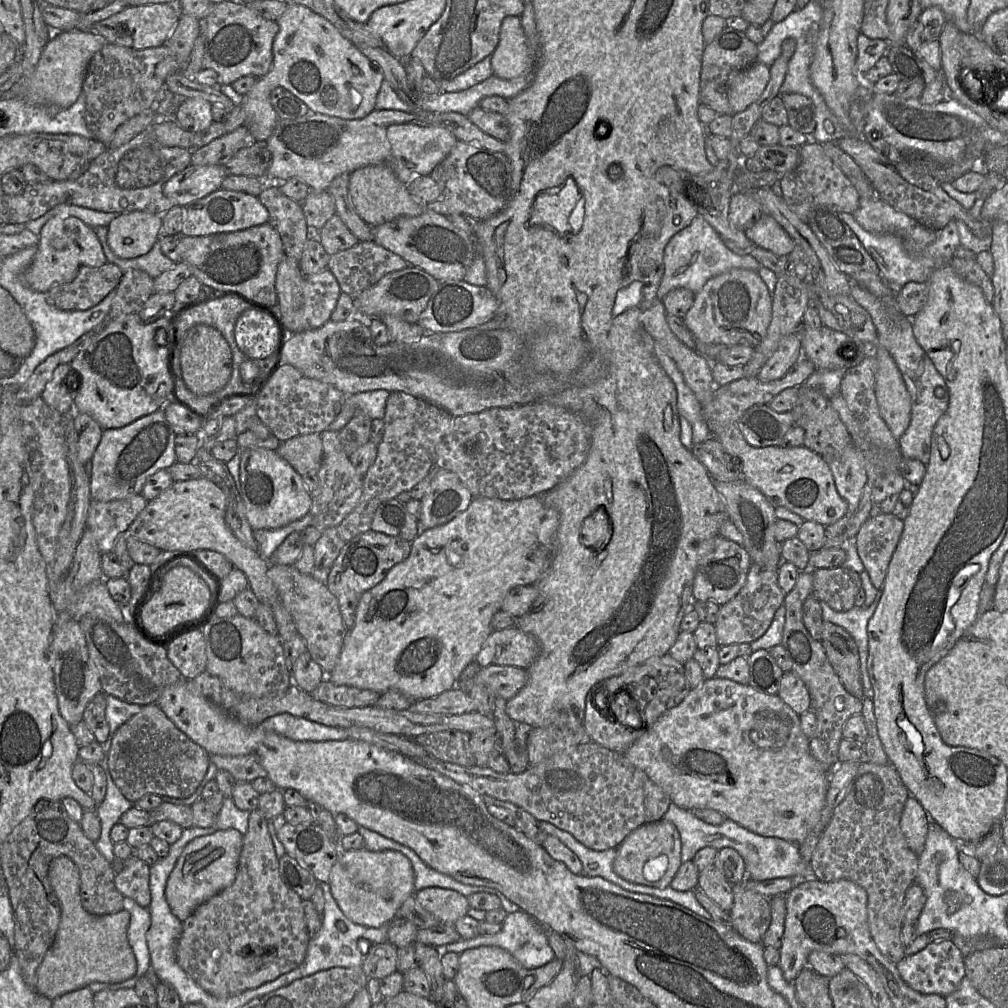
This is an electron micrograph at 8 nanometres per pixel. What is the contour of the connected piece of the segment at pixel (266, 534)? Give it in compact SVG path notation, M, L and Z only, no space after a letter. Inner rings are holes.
M311 513L278 529L254 530L253 535L258 543L257 551L264 559L270 561L276 549L283 543L288 535L292 532L301 533L307 526L313 526L313 517Z

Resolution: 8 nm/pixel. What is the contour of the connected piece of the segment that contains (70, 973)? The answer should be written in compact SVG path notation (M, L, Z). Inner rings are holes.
M67 856L50 863L48 880L59 900L61 919L55 939L37 969L34 989L54 1000L94 982L114 984L134 977L137 961L127 937L130 912L104 916L88 913L81 903L79 869Z

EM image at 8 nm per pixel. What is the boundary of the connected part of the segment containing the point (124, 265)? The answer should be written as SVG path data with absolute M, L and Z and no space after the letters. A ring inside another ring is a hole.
M97 226L91 228L93 228L102 245L107 262L117 265L123 272L131 269L142 270L151 278L155 279L164 271L171 269L175 264L163 254L159 240L157 240L151 250L144 255L131 259L119 258L113 253L107 243L107 227Z

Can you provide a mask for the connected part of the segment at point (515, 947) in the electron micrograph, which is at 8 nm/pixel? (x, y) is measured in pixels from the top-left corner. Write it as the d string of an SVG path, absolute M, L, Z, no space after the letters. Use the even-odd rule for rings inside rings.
M521 910L507 914L506 918L502 922L502 929L494 935L478 935L471 940L459 940L457 942L441 945L435 948L440 956L442 956L447 951L461 954L467 949L477 948L480 946L500 947L510 953L514 959L526 969L539 968L555 959L554 952L549 946L543 926Z

